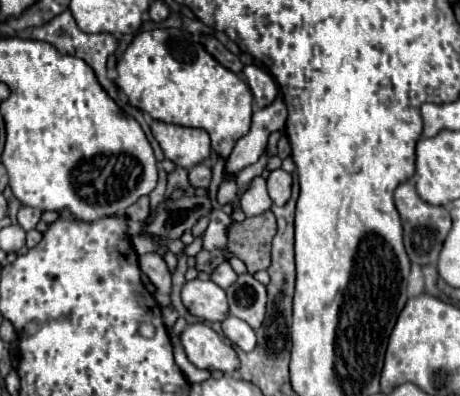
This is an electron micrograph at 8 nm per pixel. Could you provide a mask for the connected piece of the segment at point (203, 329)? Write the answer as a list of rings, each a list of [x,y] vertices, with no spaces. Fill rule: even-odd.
[[[205,323],[187,325],[181,333],[181,343],[183,343],[187,359],[199,369],[233,373],[239,367],[235,349],[231,345],[227,345]]]

